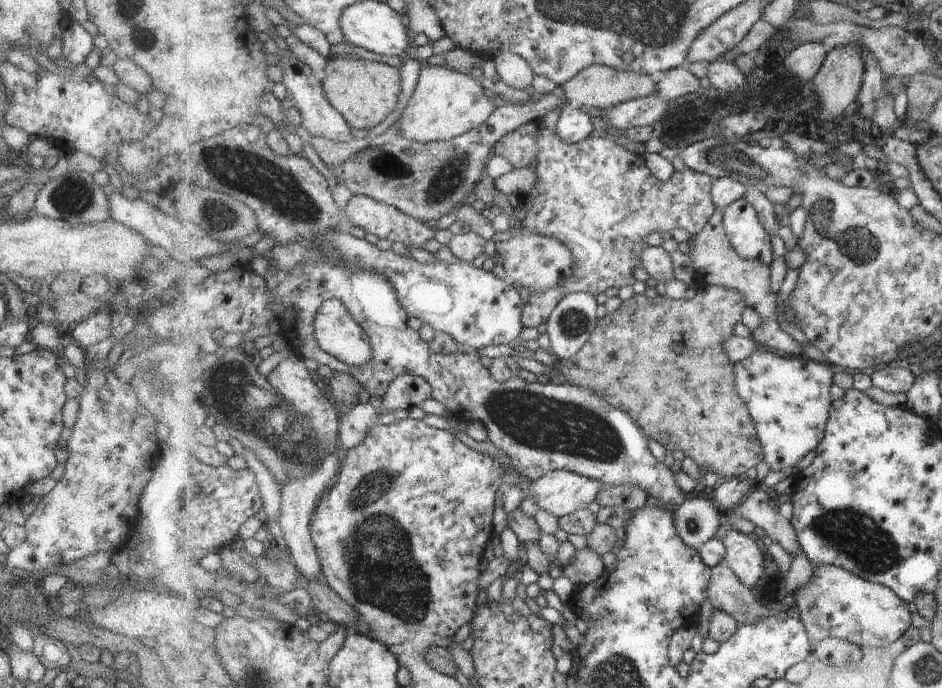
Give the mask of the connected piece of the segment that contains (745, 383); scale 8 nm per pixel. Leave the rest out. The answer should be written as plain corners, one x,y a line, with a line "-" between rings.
762,349
756,350
749,358
734,365
736,387
752,414
752,421
764,450
765,462
769,463
773,471
783,471
786,474
796,471
797,464
809,452
815,451
825,436
834,401
831,386
835,368
829,361
818,362
805,356
798,358
797,355
789,355
787,358

